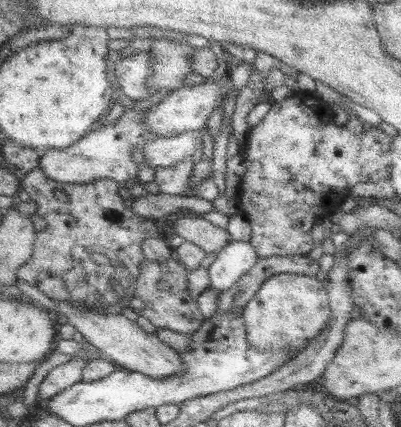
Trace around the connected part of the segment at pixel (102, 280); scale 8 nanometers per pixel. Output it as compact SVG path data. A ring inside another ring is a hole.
M42 168L26 175L23 189L39 204L37 216L48 224L47 230L39 230L33 259L19 270L19 280L38 290L55 302L69 302L99 314L121 314L125 308L131 308L131 300L139 290L139 278L143 273L143 264L147 262L143 242L149 238L165 238L157 220L147 219L137 214L128 198L123 198L119 190L120 182L115 178L102 178L93 182L59 182L52 179ZM65 190L70 200L63 202L57 198L57 192Z

